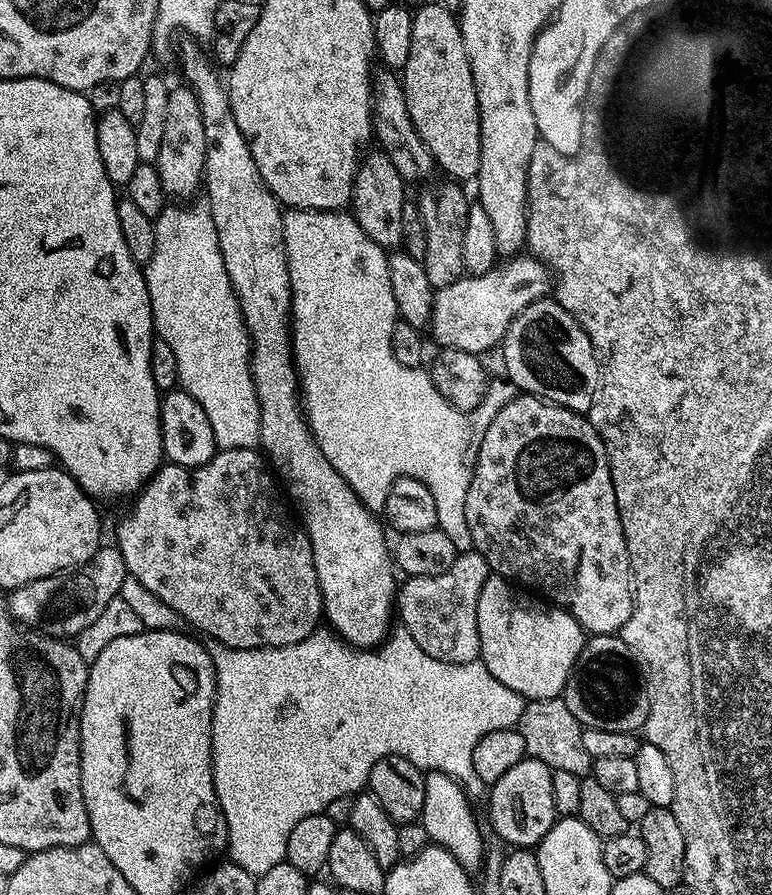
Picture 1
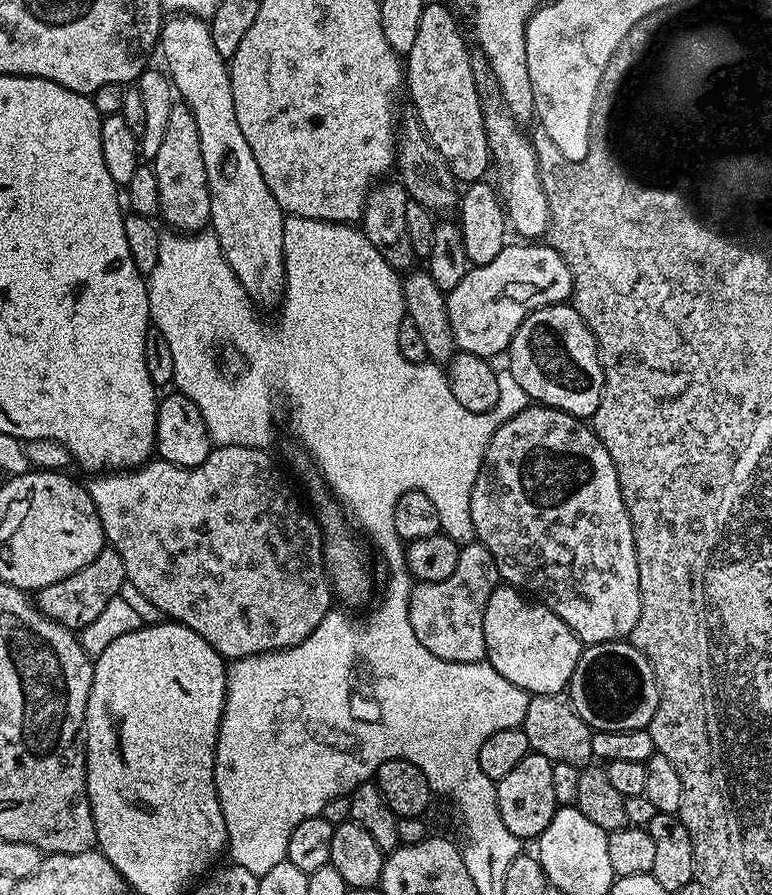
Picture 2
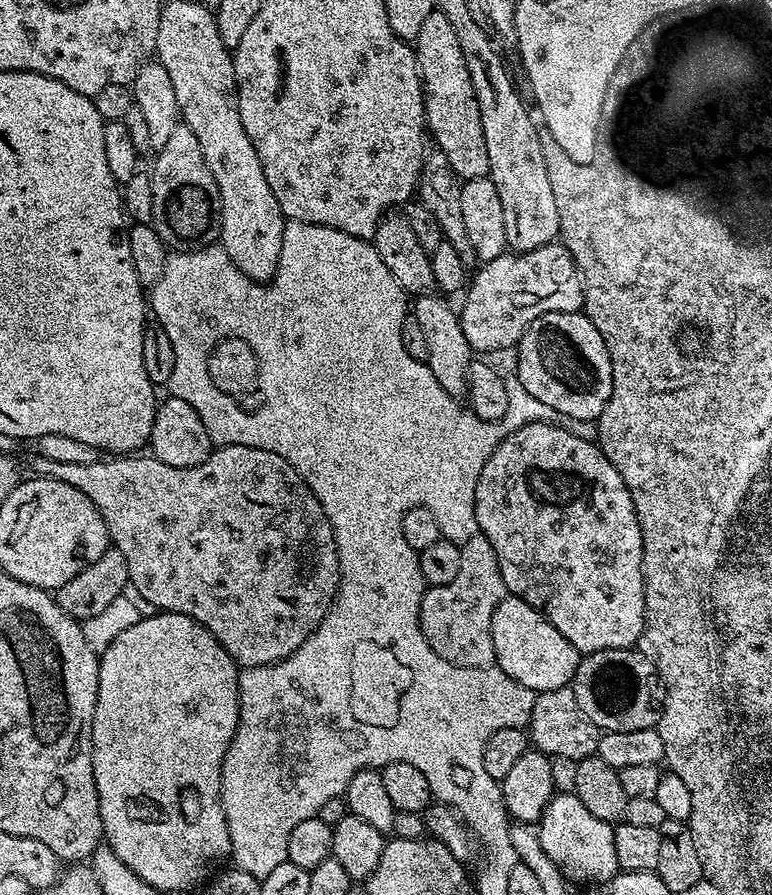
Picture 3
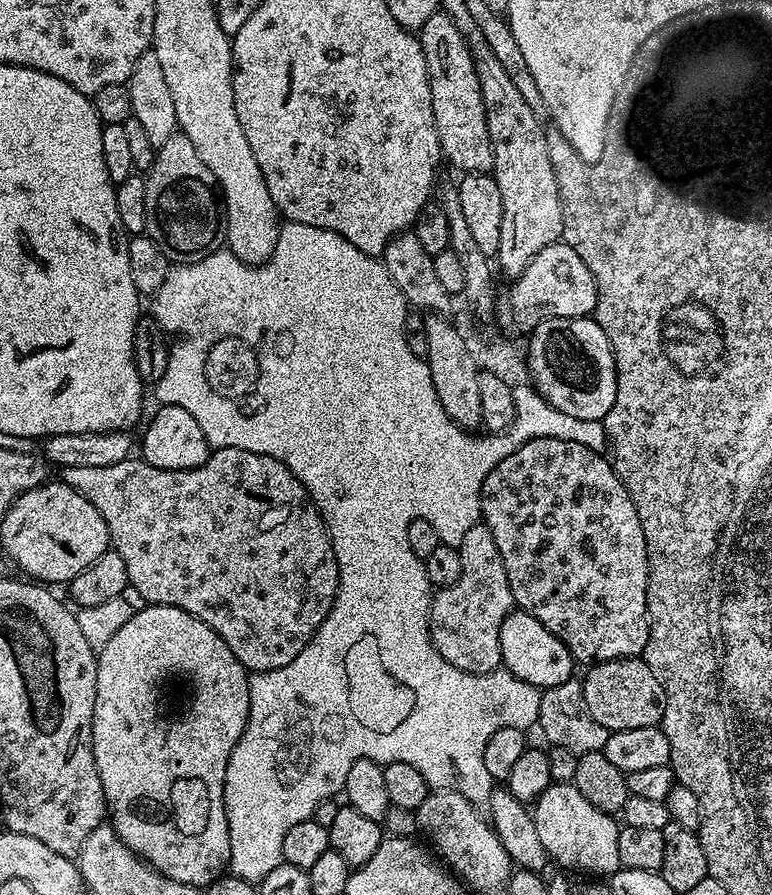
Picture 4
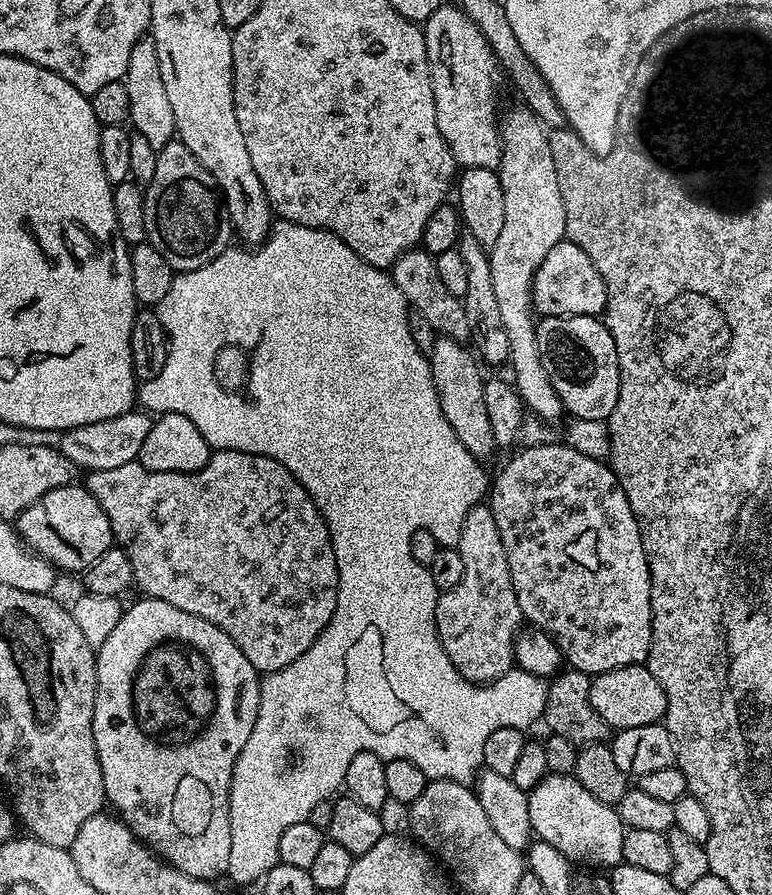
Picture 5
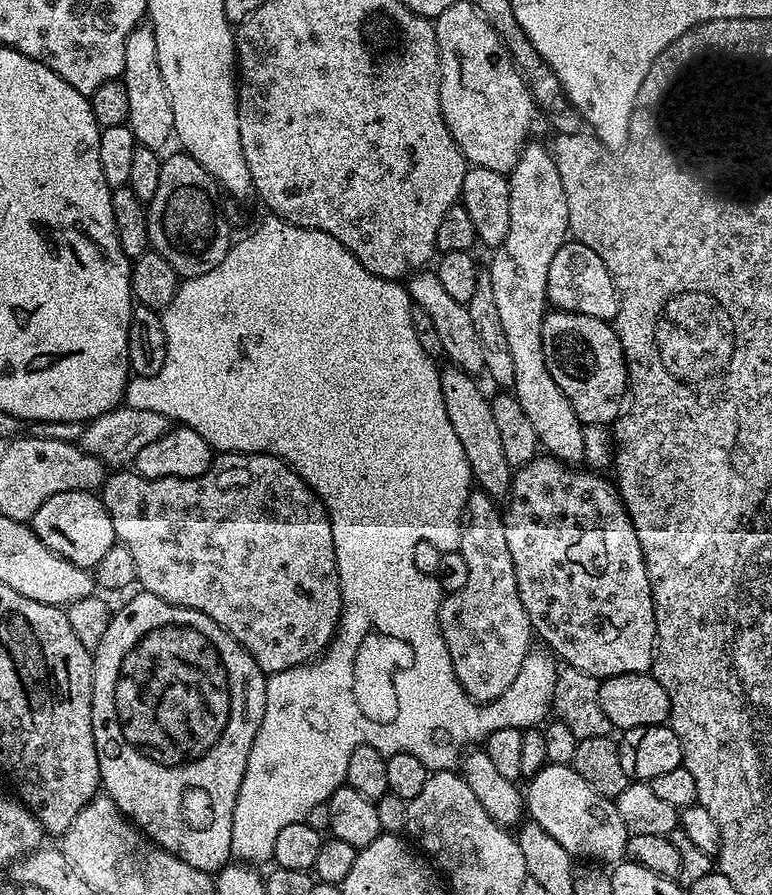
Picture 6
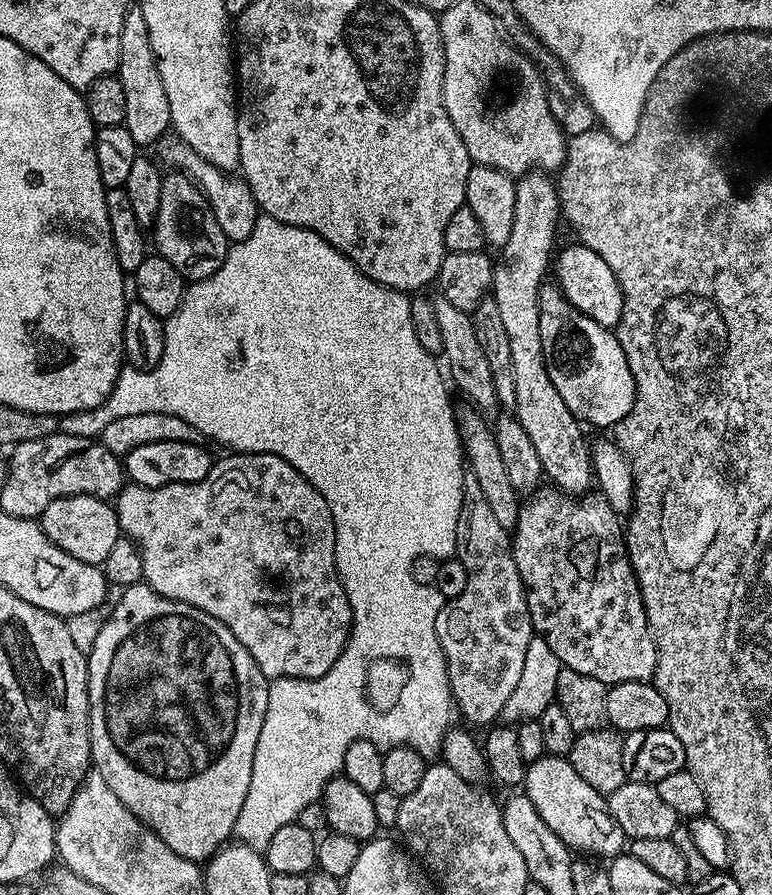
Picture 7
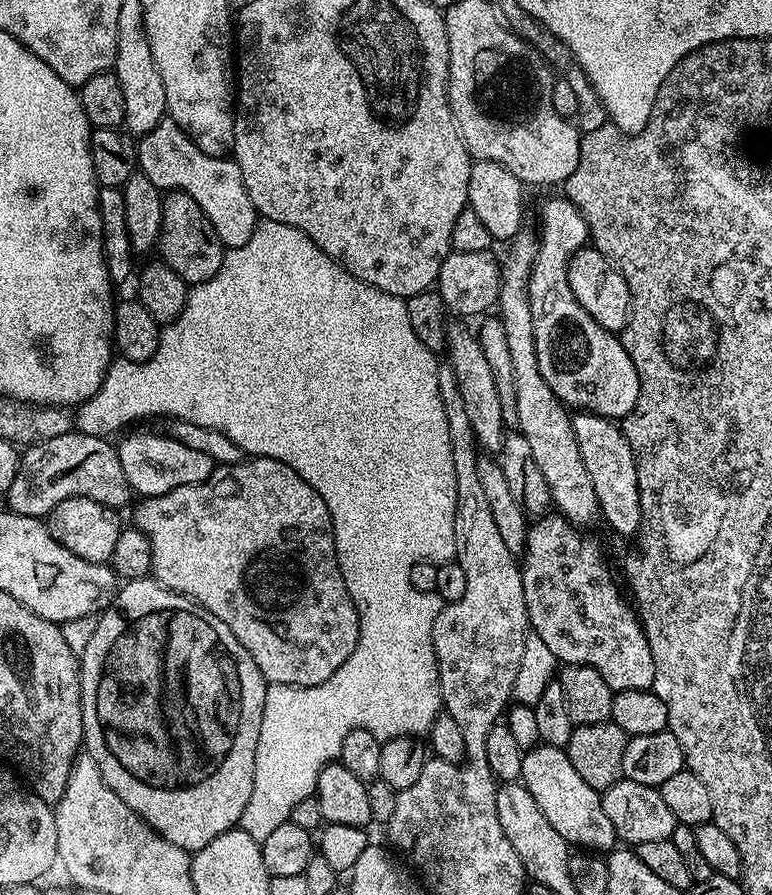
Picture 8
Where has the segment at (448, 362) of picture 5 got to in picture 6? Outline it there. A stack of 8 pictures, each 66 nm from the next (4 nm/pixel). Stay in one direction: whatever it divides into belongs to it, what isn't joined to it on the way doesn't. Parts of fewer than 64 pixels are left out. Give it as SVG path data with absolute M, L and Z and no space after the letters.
M455 366L445 367L441 371L440 385L446 418L450 418L450 426L454 426L454 434L458 434L462 450L466 450L466 462L470 462L475 487L493 498L504 498L512 485L514 468L506 462L502 438L498 434L498 425L494 422L489 397L484 397L483 390L472 380L475 379L469 373Z

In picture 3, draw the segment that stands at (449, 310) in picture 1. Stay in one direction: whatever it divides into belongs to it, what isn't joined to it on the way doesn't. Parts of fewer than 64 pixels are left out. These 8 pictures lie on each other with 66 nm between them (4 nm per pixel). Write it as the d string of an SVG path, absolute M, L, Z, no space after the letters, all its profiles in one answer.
M560 242L538 246L538 250L505 254L483 261L475 271L471 273L466 285L462 296L464 305L459 305L458 315L462 334L466 334L466 342L470 342L473 353L476 354L500 352L503 348L515 349L522 334L526 334L526 326L530 326L534 318L551 312L579 312L584 307L584 281L580 279L580 271L576 269L570 250Z

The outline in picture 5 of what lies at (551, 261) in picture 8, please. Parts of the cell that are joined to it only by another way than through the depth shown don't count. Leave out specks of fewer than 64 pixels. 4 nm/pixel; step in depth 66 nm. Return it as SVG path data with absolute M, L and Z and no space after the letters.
M546 316L536 324L538 354L569 417L607 421L620 397L618 350L603 319L595 316Z

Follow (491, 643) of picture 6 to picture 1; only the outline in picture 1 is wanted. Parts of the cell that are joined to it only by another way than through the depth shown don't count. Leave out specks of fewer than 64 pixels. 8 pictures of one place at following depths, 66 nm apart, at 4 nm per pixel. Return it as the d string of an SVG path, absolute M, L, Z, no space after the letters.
M467 551L457 555L446 574L407 577L399 585L394 605L399 627L405 628L430 658L451 664L474 664L480 660L478 594L486 586L490 569L480 552Z

